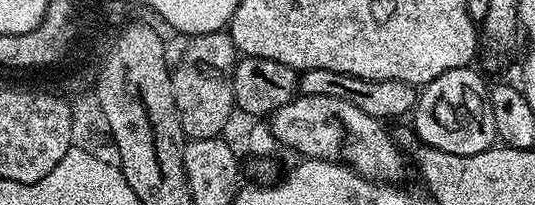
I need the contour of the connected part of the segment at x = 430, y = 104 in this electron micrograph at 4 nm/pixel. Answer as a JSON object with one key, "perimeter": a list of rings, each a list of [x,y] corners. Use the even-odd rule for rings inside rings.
{"perimeter":[[[462,66],[437,76],[418,91],[413,111],[413,129],[416,139],[424,146],[432,146],[441,152],[453,152],[457,156],[473,156],[496,145],[497,135],[493,124],[493,104],[489,100],[489,82],[486,82],[475,68]]]}

